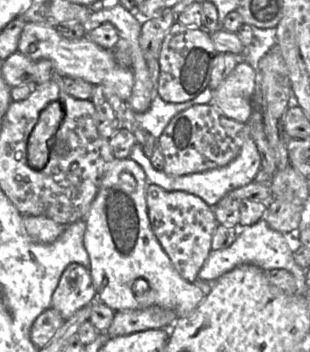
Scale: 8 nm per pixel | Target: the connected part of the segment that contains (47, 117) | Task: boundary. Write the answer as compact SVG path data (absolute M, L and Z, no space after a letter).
M57 101L49 103L41 112L27 142L27 161L31 168L40 170L49 160L54 136L64 113Z

